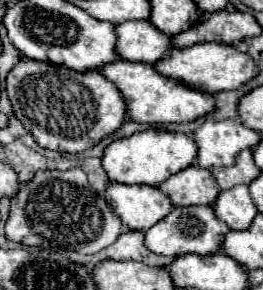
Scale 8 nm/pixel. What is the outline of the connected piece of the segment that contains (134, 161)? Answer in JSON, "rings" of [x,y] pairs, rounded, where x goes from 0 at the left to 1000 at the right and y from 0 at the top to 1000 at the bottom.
{"rings":[[[559,445],[506,459],[468,479],[437,479],[392,514],[392,583],[414,603],[414,624],[445,631],[544,631],[544,638],[612,638],[612,624],[643,617],[658,597],[681,597],[688,583],[711,583],[749,541],[749,500],[734,500],[734,479],[696,459],[650,459],[620,445]]]}

